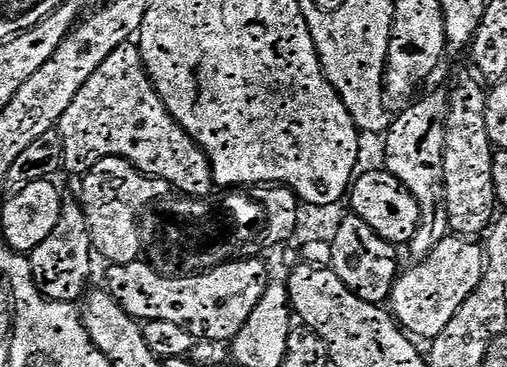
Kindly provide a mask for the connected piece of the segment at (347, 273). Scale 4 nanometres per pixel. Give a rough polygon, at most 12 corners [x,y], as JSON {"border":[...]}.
{"border":[[348,214],[331,261],[352,292],[391,295],[399,249]]}

